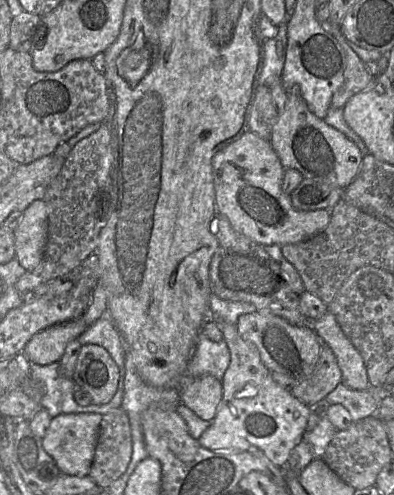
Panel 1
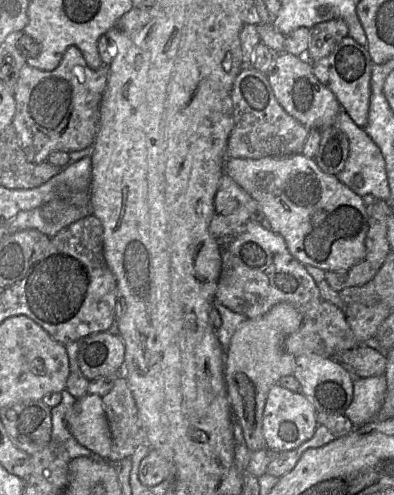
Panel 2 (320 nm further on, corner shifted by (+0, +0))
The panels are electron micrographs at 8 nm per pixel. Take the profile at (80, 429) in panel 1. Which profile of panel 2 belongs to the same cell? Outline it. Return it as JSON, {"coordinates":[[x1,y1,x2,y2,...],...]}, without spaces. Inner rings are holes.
{"coordinates":[[88,394,77,399,67,413,67,425,79,444,109,458,112,439,101,396]]}

